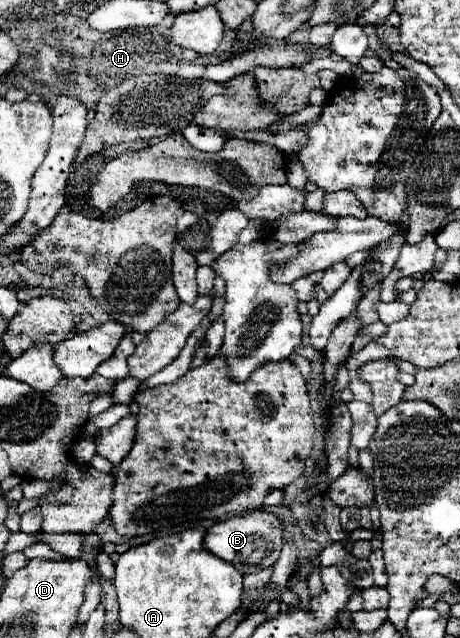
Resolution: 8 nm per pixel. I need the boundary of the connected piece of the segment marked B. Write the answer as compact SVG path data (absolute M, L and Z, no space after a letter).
M258 509L258 511L246 511L242 515L232 515L224 521L214 523L204 537L204 547L216 557L232 563L242 575L248 575L276 563L284 543L282 537L284 537L284 525L278 519L278 515L274 515L272 511Z

